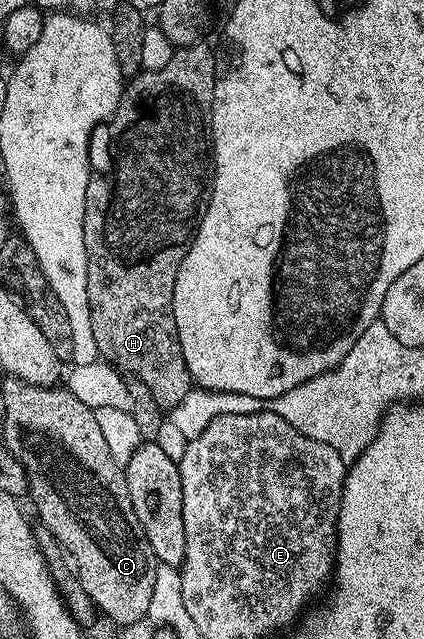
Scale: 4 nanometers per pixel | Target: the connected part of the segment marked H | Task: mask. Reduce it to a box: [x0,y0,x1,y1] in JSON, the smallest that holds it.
[83,43,218,411]

